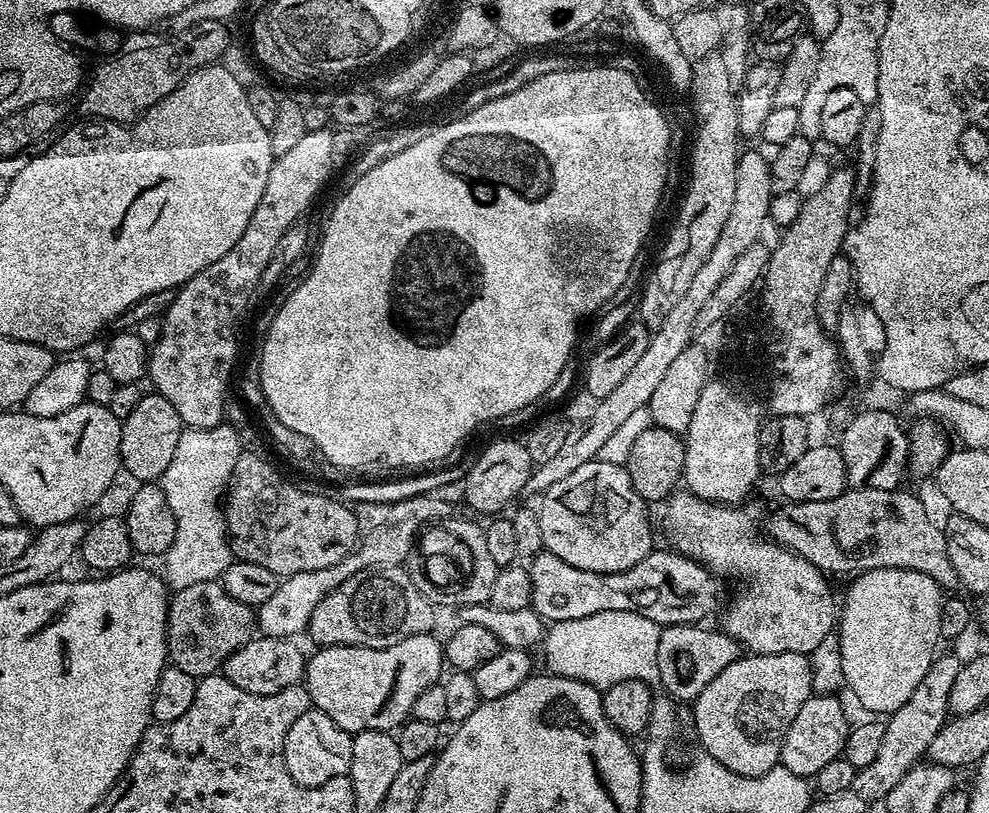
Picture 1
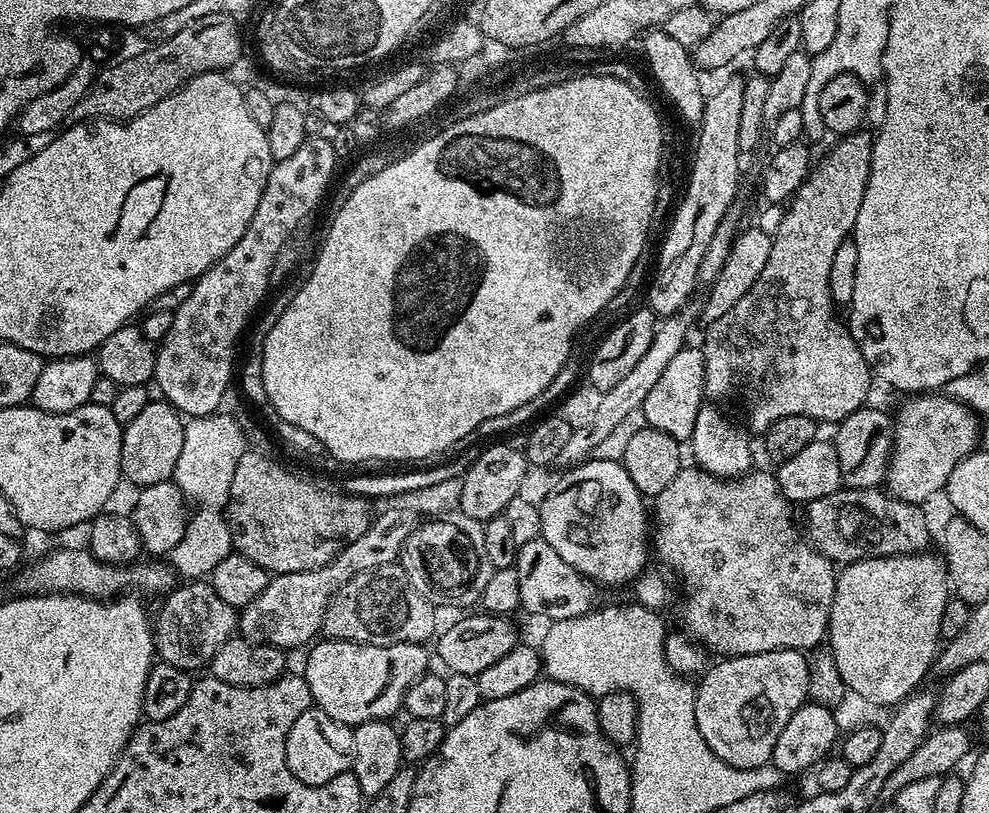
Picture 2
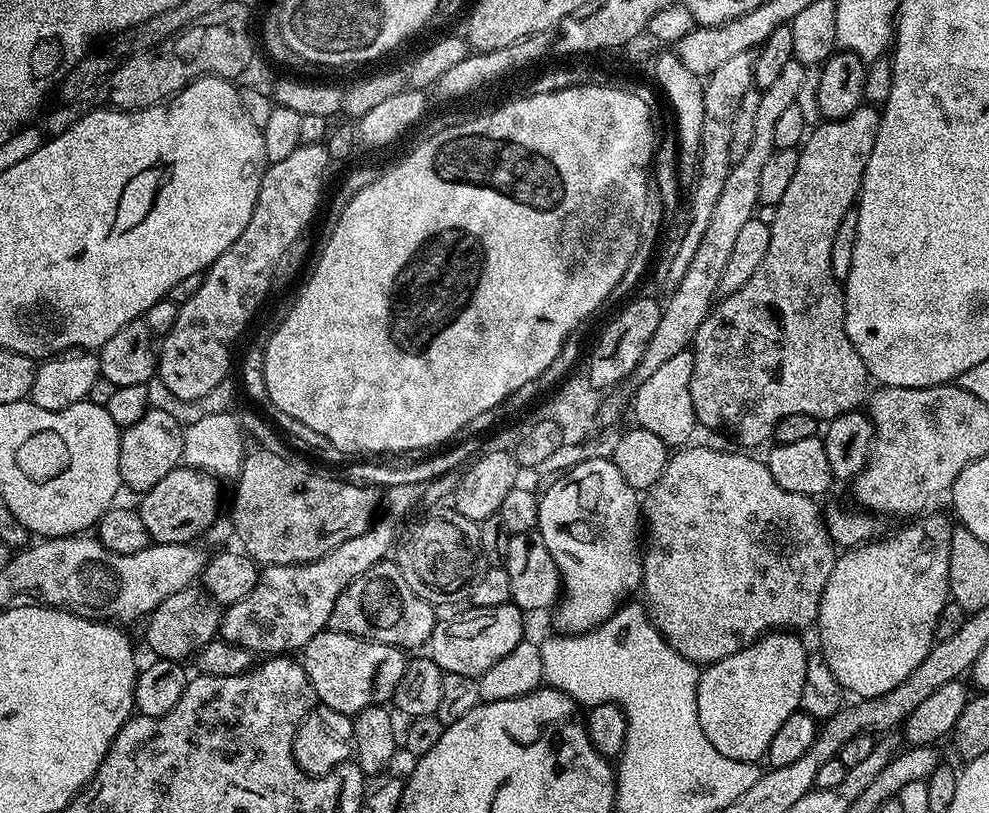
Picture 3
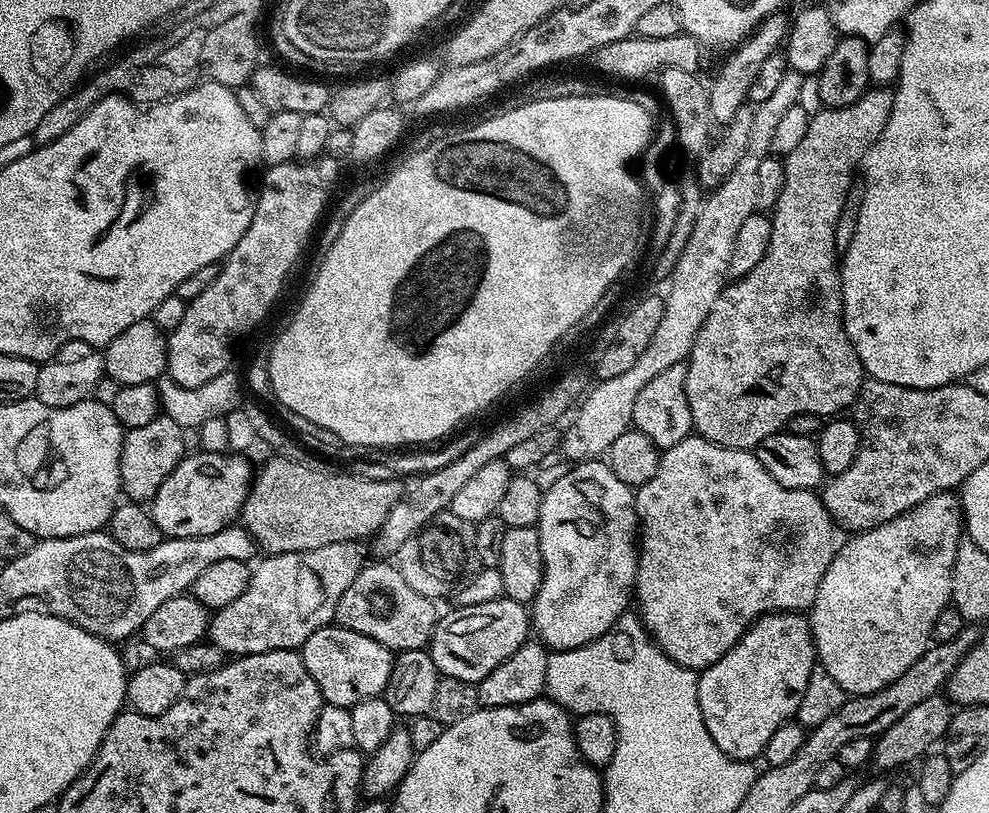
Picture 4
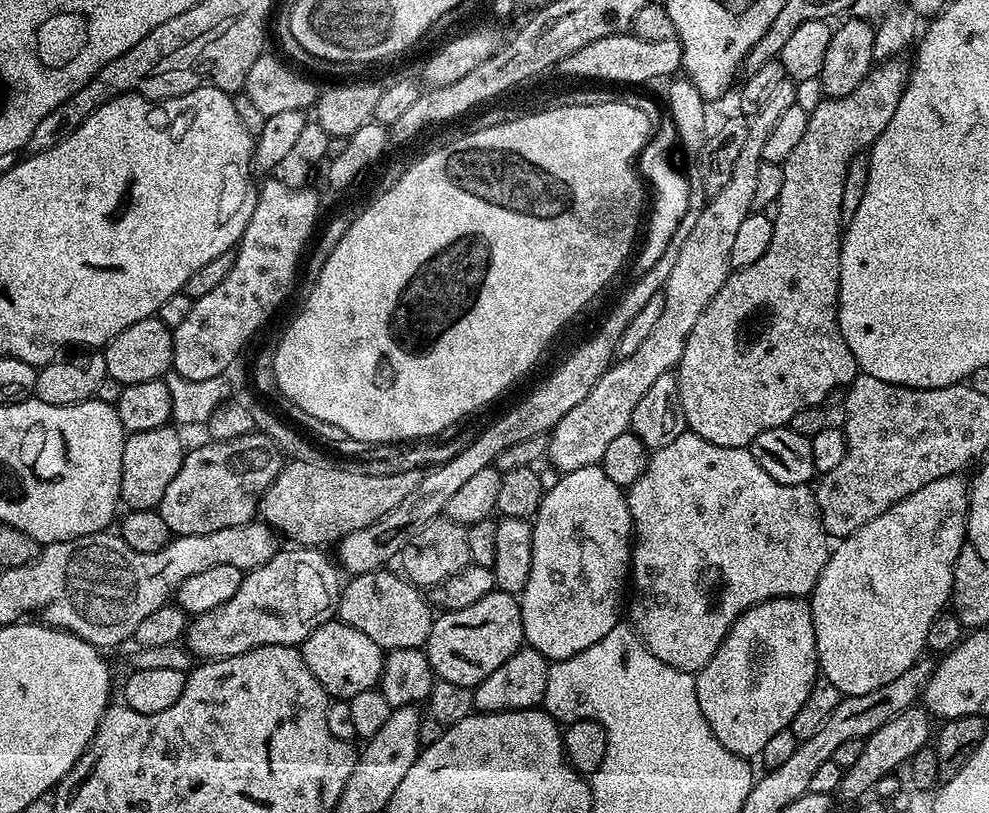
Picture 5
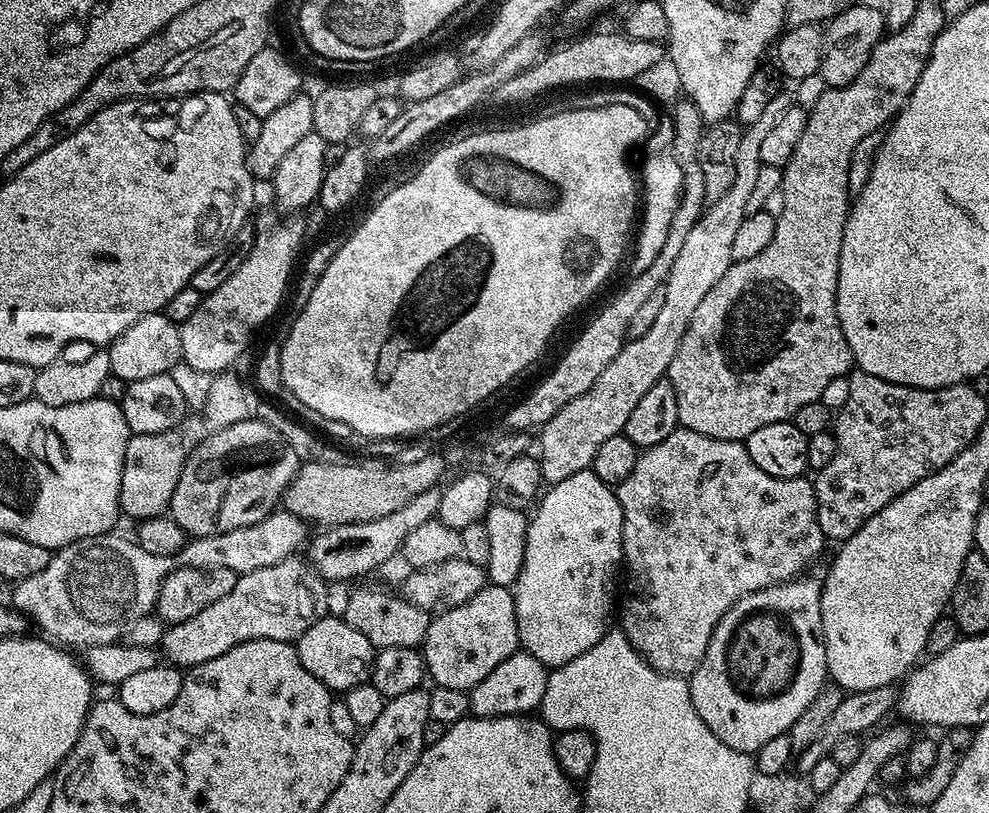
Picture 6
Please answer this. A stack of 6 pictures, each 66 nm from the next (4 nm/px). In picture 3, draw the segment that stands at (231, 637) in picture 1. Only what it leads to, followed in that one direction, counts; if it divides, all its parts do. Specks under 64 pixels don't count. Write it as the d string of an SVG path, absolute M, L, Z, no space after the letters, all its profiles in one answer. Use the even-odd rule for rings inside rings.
M193 586L178 590L178 594L170 594L166 602L162 602L155 610L148 613L144 628L144 640L153 653L153 657L162 660L184 662L195 657L209 642L217 639L220 631L222 606L205 592L203 587Z

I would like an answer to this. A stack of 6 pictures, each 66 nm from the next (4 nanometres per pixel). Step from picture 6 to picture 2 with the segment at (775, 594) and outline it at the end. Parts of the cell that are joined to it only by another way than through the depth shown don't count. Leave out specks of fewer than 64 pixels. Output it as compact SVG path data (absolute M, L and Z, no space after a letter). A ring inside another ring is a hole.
M783 648L753 656L729 656L716 663L720 664L711 665L695 685L698 730L722 762L735 768L760 768L771 761L782 726L808 700L808 656Z

